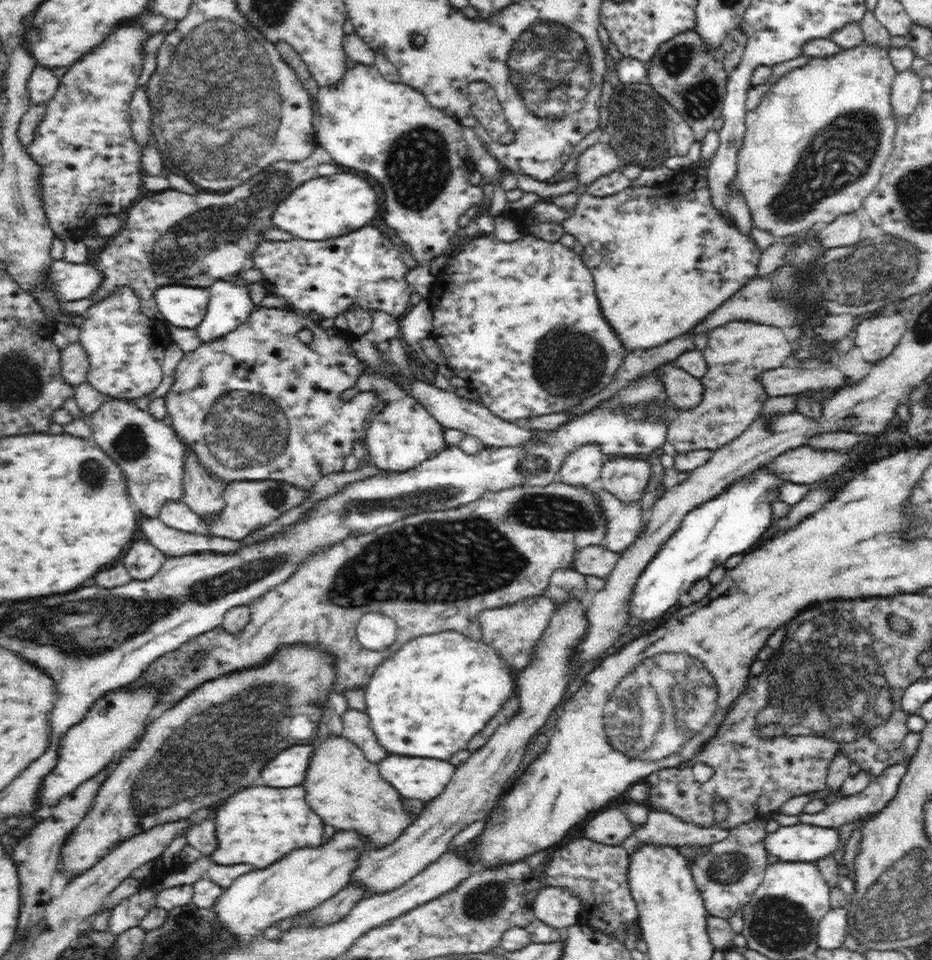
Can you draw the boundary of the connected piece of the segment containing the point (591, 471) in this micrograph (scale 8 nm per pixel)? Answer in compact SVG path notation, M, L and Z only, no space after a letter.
M582 446L565 458L555 479L570 486L586 487L601 478L602 466L608 459L598 446Z

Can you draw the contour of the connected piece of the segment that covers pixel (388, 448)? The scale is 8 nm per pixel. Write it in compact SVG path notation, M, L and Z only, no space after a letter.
M364 371L357 378L352 394L356 392L372 392L376 402L384 404L382 411L371 415L366 425L366 435L362 439L368 454L364 463L372 464L385 472L406 472L420 466L425 460L434 458L448 448L445 442L445 429L415 398L400 389L398 383L388 377Z

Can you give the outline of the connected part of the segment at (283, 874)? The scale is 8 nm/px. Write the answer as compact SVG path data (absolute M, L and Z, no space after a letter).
M336 831L336 836L320 848L300 848L268 868L256 869L238 877L210 906L220 924L240 943L260 938L268 928L289 917L306 913L344 890L350 872L362 852L370 849L367 838L358 831Z

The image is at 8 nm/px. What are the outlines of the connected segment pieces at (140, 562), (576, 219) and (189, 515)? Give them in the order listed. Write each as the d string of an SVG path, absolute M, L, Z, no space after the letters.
M138 536L135 540L136 542L132 542L128 552L124 554L122 562L126 564L132 579L149 580L159 572L168 556L150 544L146 538Z
M680 170L677 175L665 183L652 186L628 187L618 192L618 194L604 198L595 197L587 192L580 196L577 207L572 211L571 216L564 219L560 226L564 227L566 234L572 234L575 240L582 244L580 257L583 258L584 265L590 269L594 279L596 297L599 299L600 309L606 323L614 330L617 338L624 347L626 354L632 351L645 351L649 348L664 346L674 338L690 332L694 327L702 323L716 308L722 306L726 299L732 294L736 294L746 282L750 282L756 275L756 266L760 258L760 252L756 250L756 244L750 236L744 236L738 227L734 225L734 219L724 216L716 209L714 204L710 204L710 187L707 185L707 178L690 174Z
M183 500L166 503L159 512L159 519L170 528L190 533L205 534L206 524Z

